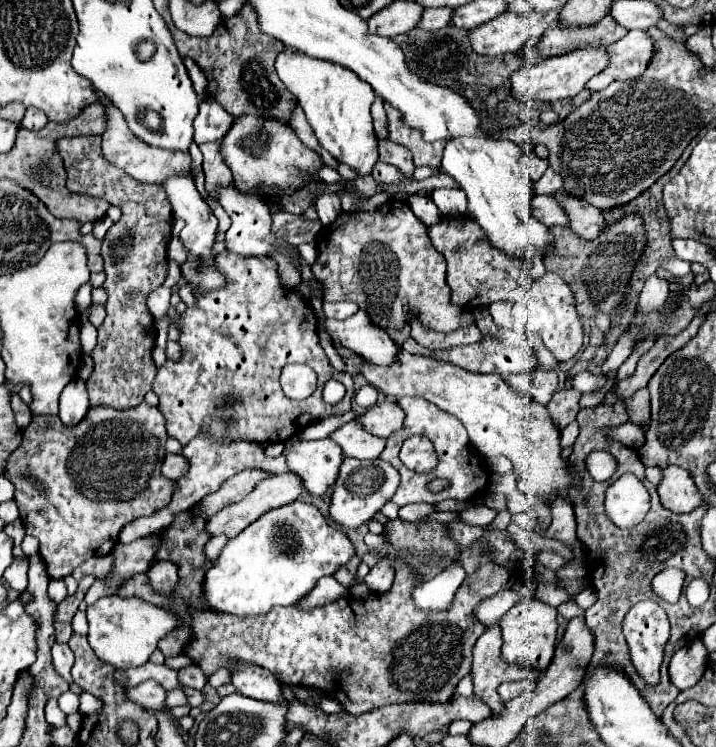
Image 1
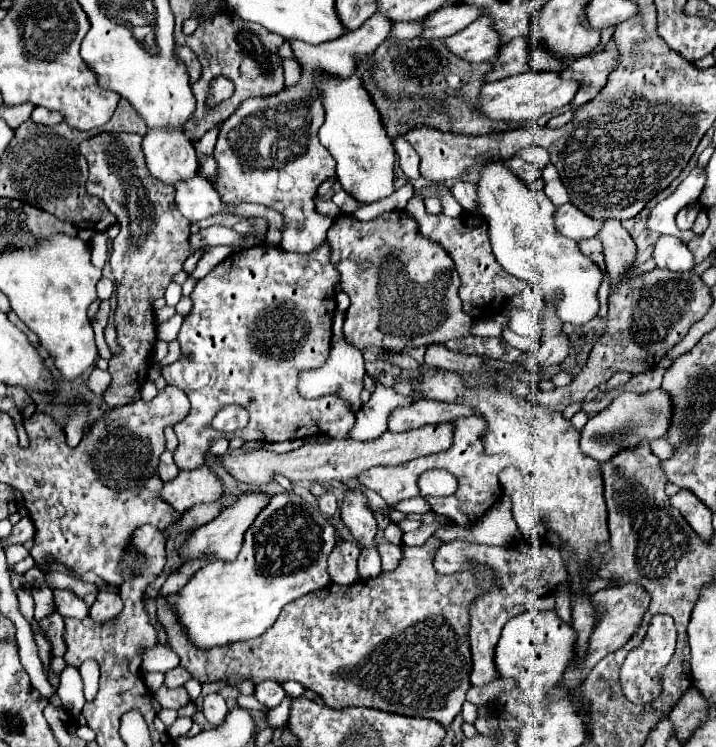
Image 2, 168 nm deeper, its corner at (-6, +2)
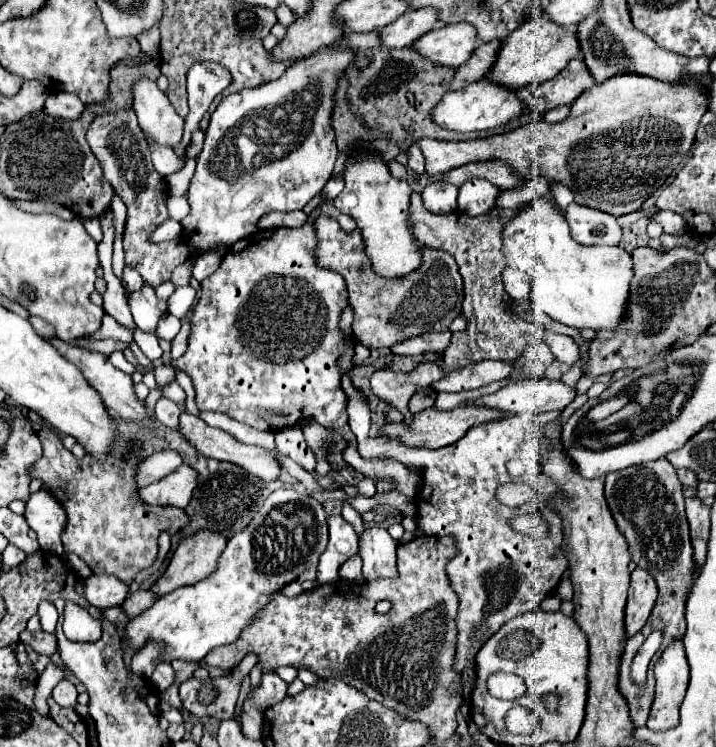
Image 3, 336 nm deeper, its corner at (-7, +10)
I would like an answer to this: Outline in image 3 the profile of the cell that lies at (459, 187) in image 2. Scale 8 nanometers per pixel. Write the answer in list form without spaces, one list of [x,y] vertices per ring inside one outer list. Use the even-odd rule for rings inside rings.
[[[467,180],[459,188],[459,210],[469,216],[485,214],[497,204],[501,194],[503,190],[489,184],[489,180]]]

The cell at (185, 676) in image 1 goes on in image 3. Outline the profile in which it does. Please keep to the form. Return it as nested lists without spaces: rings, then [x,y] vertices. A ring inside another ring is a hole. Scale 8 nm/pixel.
[[[157,664],[155,672],[151,676],[151,682],[157,692],[163,692],[165,688],[169,688],[175,682],[175,672],[173,672],[171,664]]]

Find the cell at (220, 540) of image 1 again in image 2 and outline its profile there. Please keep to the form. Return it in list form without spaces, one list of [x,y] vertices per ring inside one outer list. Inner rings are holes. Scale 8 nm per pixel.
[[[194,560],[192,564],[186,564],[184,568],[180,568],[180,572],[172,572],[172,574],[168,576],[168,580],[162,584],[160,596],[170,596],[170,594],[178,592],[178,590],[192,578],[192,574],[194,574],[200,566],[204,566],[204,564],[200,564],[200,560]]]

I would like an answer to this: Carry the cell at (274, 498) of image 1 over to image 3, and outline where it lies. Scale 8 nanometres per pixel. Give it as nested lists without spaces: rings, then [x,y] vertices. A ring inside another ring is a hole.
[[[195,532],[183,538],[169,562],[169,568],[151,586],[151,590],[159,596],[165,596],[175,588],[207,578],[213,568],[217,568],[217,560],[225,550],[227,540],[229,538],[221,536],[221,532]]]

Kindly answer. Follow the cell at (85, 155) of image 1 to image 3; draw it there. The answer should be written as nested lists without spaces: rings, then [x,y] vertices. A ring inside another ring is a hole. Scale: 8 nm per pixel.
[[[123,110],[115,114],[103,114],[95,118],[87,132],[87,144],[91,146],[93,154],[101,162],[103,176],[115,188],[119,198],[127,206],[127,222],[123,234],[123,250],[125,250],[125,264],[135,268],[147,284],[153,288],[161,282],[171,278],[171,272],[189,258],[189,248],[185,248],[183,240],[167,240],[153,244],[149,236],[157,230],[159,224],[169,220],[169,212],[165,200],[169,196],[169,188],[165,178],[155,170],[149,144],[143,138],[143,132],[137,124],[133,110]]]

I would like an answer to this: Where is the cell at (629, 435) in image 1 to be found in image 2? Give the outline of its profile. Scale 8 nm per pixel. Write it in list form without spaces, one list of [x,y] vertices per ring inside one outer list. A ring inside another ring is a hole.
[[[654,440],[654,442],[650,444],[650,448],[652,448],[652,454],[656,454],[660,460],[668,460],[668,458],[672,458],[674,452],[676,452],[676,448],[674,448],[668,440]]]

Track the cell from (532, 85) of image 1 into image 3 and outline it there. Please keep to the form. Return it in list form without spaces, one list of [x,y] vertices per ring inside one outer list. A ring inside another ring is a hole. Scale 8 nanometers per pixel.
[[[479,80],[465,88],[459,88],[457,92],[447,92],[443,100],[433,110],[433,120],[449,130],[459,132],[473,132],[473,130],[489,130],[507,124],[509,120],[519,118],[521,112],[521,100],[517,100],[517,90],[505,88],[503,84],[491,84],[491,80]]]

